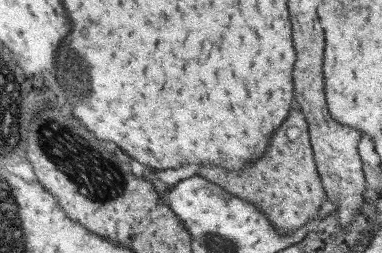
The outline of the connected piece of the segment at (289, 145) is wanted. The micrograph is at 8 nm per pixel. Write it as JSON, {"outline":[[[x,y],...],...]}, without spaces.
{"outline":[[[298,108],[290,110],[286,122],[282,122],[282,126],[272,134],[266,154],[258,162],[244,168],[244,172],[210,178],[206,178],[204,170],[196,172],[196,175],[213,182],[228,194],[257,206],[264,212],[263,216],[274,230],[280,234],[290,234],[296,228],[304,226],[306,222],[312,224],[312,221],[318,221],[320,216],[318,210],[325,196],[309,145],[307,122],[298,110]]]}

